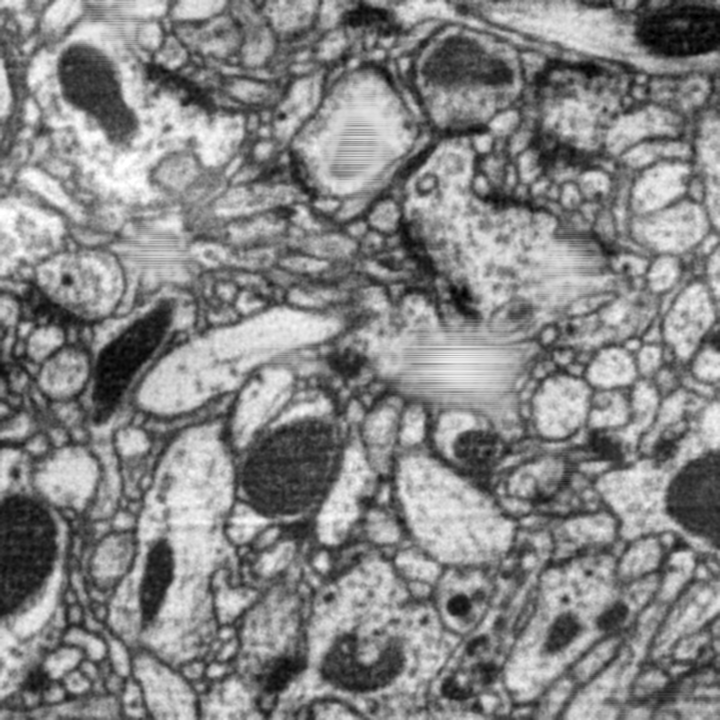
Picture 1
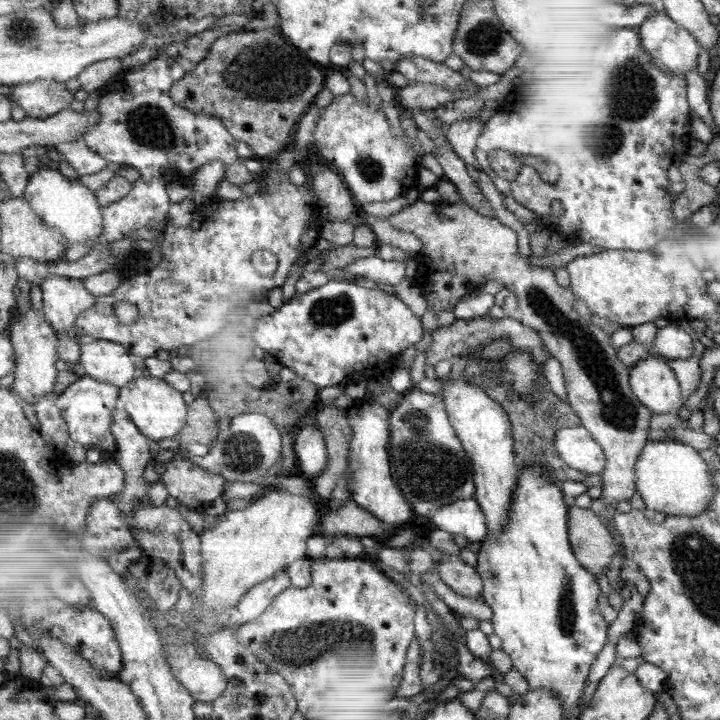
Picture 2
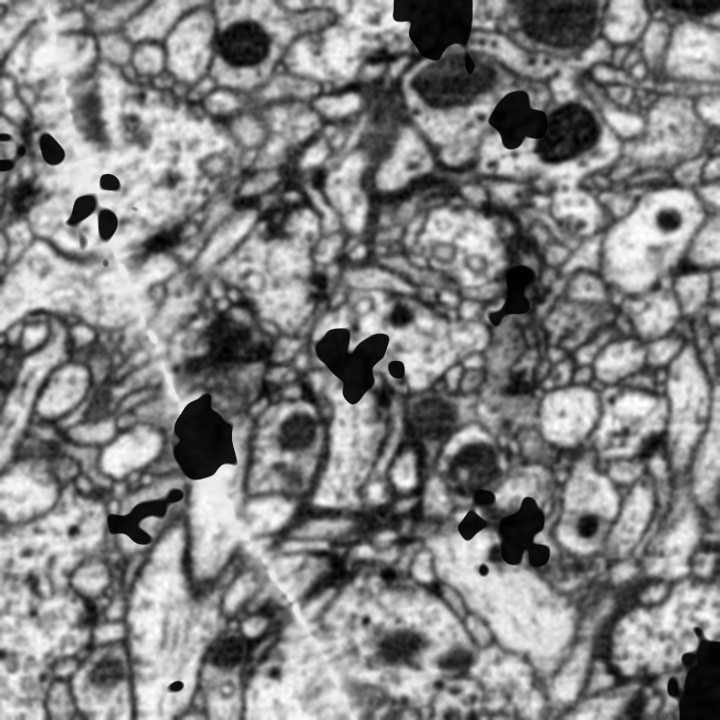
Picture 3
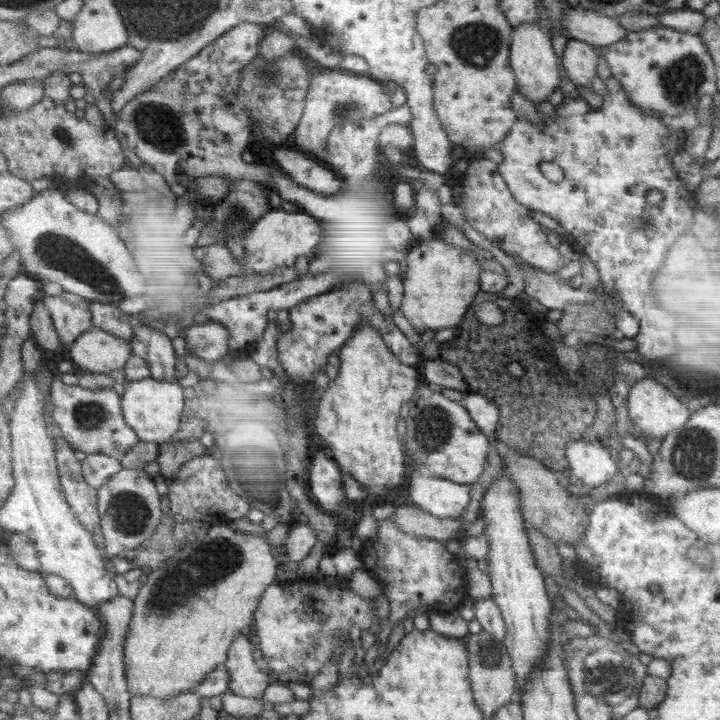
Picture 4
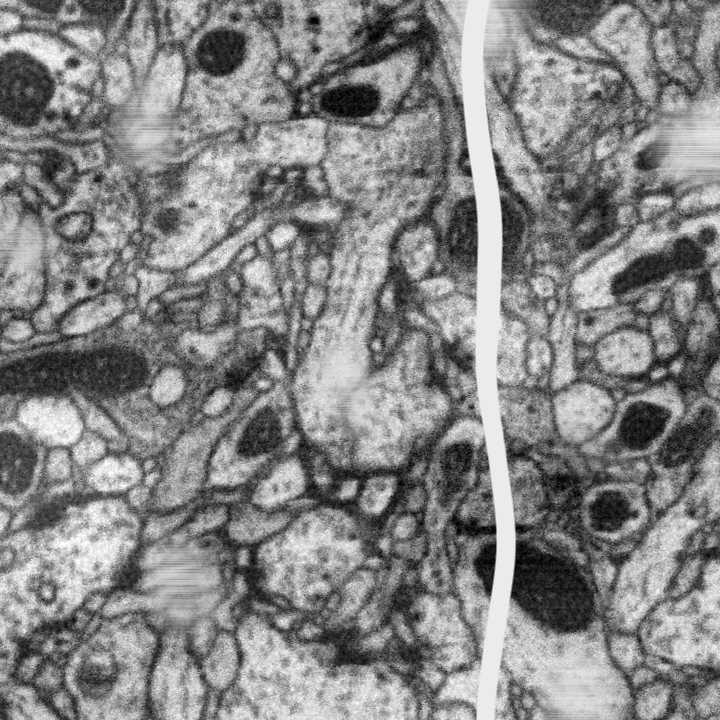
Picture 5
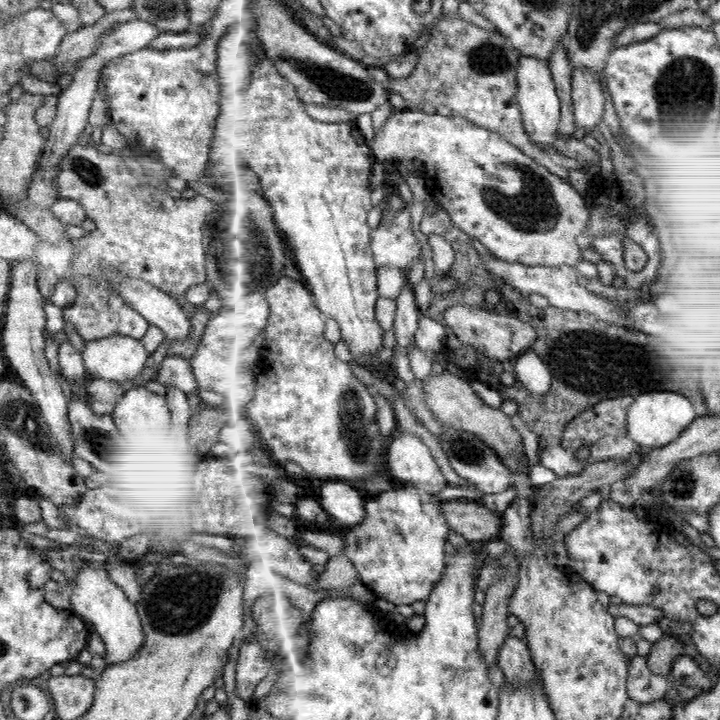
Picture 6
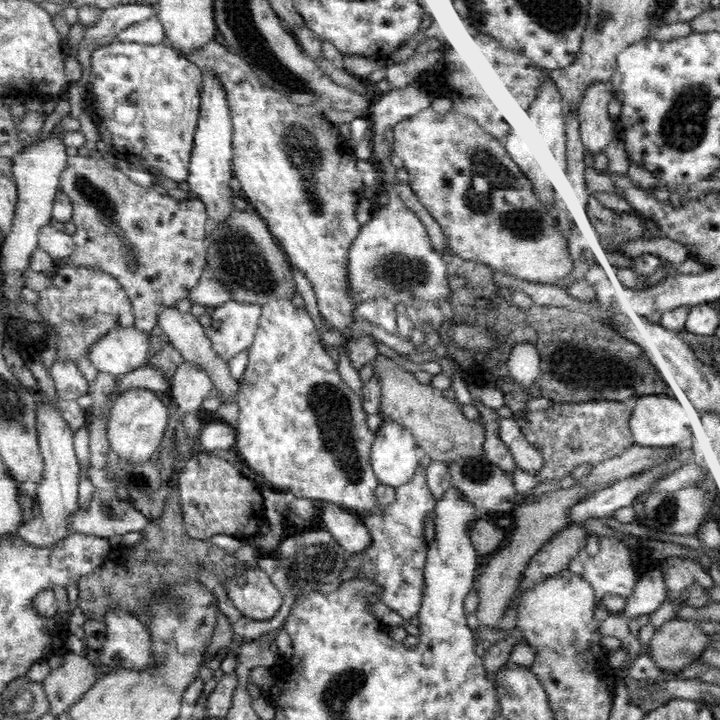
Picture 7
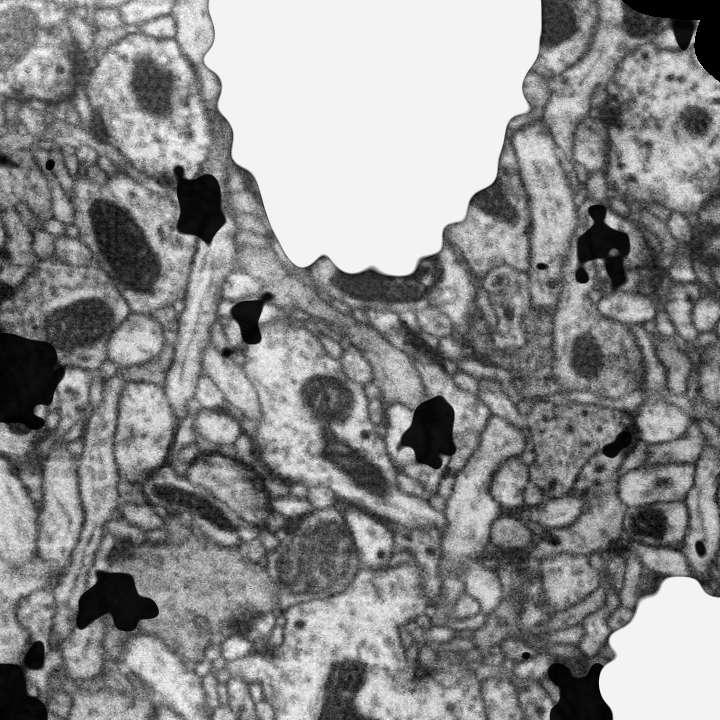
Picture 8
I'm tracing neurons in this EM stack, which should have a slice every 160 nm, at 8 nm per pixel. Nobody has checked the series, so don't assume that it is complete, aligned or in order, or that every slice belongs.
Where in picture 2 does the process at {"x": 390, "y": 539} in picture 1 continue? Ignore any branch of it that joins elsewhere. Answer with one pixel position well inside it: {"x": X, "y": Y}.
{"x": 352, "y": 519}

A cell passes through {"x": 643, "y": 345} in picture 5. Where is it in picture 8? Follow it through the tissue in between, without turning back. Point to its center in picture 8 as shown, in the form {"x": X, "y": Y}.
{"x": 140, "y": 340}

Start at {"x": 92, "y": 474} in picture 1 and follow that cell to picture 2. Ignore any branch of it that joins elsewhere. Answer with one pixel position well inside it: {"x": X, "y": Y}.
{"x": 673, "y": 479}

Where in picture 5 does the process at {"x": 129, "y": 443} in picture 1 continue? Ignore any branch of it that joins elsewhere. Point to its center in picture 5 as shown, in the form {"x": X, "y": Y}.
{"x": 112, "y": 475}

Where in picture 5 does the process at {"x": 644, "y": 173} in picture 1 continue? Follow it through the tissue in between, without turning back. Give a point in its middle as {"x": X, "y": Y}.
{"x": 652, "y": 255}

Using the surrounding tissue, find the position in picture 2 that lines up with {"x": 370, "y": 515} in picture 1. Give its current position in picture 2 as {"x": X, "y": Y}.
{"x": 349, "y": 515}

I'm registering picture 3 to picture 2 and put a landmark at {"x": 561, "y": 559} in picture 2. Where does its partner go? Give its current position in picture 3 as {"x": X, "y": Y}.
{"x": 156, "y": 554}

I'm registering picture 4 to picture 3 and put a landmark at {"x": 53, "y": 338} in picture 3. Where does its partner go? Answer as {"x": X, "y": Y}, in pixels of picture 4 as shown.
{"x": 664, "y": 343}

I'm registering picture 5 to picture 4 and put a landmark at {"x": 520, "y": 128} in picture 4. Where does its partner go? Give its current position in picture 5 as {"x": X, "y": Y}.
{"x": 181, "y": 128}

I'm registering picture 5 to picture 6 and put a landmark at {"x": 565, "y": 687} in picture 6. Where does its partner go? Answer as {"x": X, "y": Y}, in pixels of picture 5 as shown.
{"x": 139, "y": 692}

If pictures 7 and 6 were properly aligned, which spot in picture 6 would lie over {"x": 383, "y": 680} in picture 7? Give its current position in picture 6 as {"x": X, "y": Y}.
{"x": 391, "y": 670}

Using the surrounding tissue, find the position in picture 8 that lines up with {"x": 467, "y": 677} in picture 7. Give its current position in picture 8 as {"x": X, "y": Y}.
{"x": 475, "y": 672}

